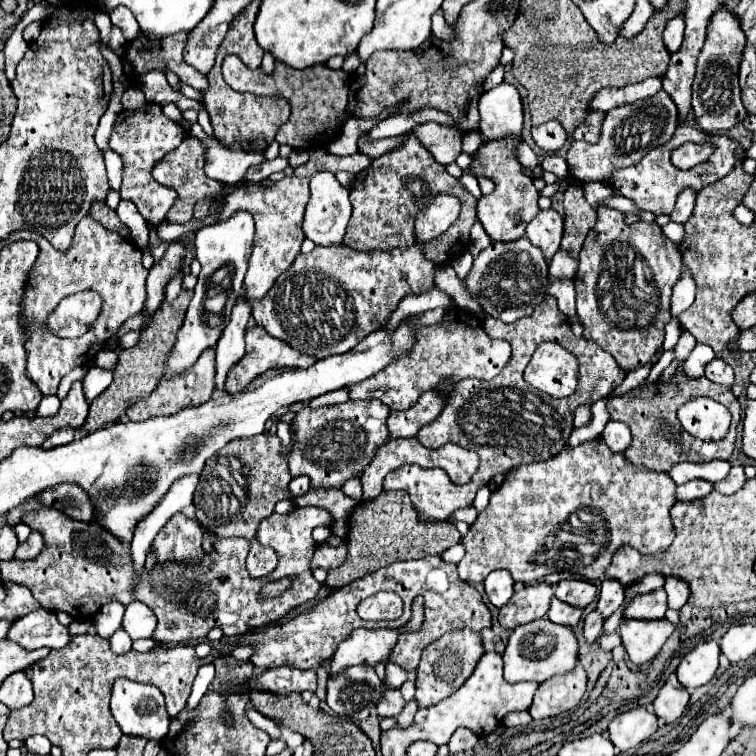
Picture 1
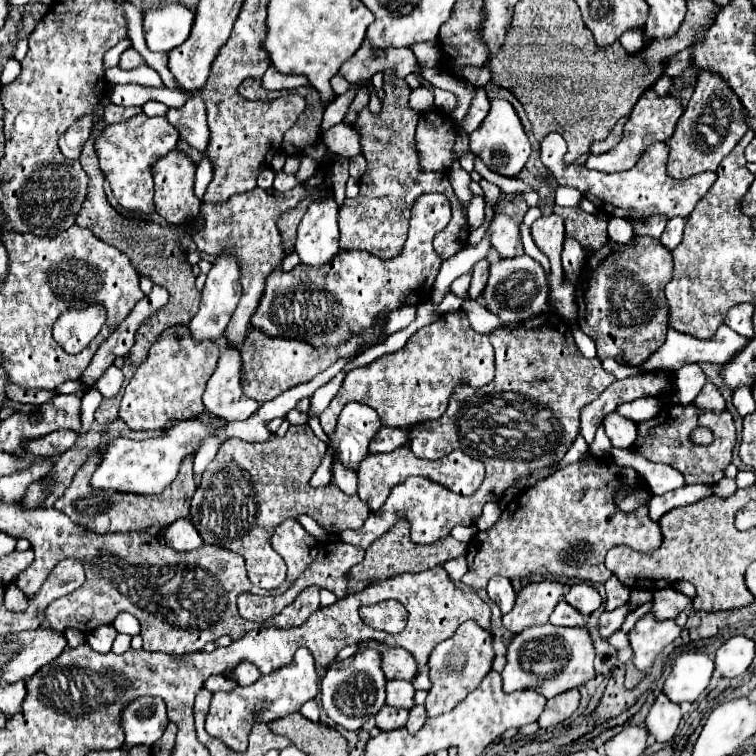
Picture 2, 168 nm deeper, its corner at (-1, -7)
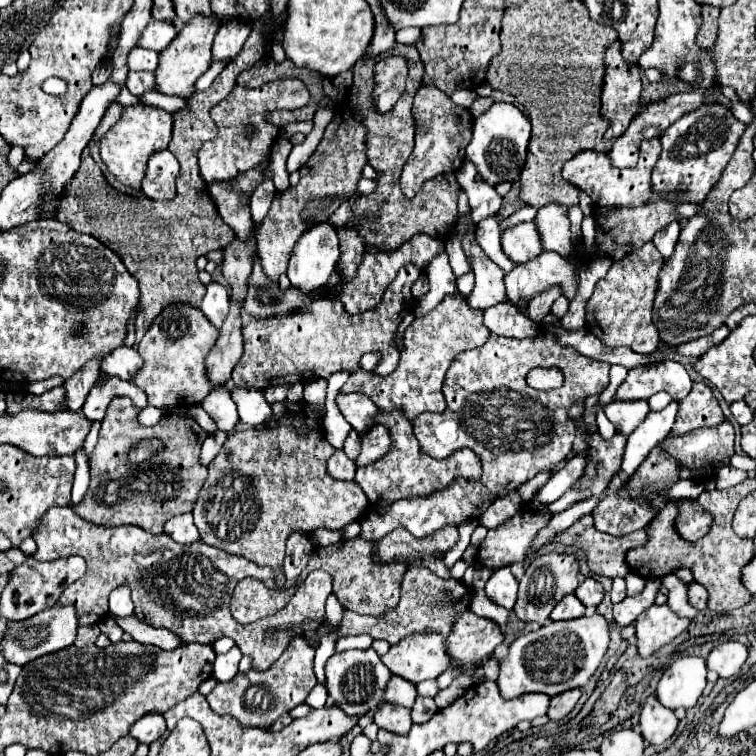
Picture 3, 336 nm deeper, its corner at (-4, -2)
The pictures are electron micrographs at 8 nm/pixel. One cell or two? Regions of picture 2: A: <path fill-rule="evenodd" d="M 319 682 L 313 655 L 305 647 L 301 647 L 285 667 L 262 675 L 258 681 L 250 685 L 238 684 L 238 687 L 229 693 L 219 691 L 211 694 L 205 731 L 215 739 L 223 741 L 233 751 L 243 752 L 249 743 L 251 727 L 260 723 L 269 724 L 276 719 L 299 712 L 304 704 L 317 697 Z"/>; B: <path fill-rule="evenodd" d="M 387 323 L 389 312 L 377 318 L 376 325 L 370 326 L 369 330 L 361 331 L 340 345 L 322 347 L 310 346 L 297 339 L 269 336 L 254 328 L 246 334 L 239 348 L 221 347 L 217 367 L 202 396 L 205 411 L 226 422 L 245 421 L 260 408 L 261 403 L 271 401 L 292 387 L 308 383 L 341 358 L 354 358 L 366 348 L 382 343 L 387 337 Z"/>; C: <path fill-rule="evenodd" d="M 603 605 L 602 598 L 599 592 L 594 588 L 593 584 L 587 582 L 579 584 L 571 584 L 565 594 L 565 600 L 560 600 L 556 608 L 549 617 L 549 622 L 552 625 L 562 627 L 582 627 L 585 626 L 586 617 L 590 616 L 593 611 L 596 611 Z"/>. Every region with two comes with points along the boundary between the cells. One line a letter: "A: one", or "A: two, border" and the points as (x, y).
A: one
B: two, border (239, 348), (241, 390), (260, 404)
C: two, border (564, 600), (574, 606), (585, 617)

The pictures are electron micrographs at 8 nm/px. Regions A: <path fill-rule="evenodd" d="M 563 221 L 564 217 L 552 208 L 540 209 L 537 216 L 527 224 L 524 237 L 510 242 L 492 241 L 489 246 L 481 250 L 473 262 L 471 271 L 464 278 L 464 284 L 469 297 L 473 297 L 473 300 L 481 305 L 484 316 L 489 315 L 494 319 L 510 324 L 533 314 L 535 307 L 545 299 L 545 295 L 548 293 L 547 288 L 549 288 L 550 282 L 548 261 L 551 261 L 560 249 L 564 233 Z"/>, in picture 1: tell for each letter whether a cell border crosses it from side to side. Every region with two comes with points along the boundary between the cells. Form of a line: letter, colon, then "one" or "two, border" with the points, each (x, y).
A: two, border (524, 236), (537, 248), (548, 260)

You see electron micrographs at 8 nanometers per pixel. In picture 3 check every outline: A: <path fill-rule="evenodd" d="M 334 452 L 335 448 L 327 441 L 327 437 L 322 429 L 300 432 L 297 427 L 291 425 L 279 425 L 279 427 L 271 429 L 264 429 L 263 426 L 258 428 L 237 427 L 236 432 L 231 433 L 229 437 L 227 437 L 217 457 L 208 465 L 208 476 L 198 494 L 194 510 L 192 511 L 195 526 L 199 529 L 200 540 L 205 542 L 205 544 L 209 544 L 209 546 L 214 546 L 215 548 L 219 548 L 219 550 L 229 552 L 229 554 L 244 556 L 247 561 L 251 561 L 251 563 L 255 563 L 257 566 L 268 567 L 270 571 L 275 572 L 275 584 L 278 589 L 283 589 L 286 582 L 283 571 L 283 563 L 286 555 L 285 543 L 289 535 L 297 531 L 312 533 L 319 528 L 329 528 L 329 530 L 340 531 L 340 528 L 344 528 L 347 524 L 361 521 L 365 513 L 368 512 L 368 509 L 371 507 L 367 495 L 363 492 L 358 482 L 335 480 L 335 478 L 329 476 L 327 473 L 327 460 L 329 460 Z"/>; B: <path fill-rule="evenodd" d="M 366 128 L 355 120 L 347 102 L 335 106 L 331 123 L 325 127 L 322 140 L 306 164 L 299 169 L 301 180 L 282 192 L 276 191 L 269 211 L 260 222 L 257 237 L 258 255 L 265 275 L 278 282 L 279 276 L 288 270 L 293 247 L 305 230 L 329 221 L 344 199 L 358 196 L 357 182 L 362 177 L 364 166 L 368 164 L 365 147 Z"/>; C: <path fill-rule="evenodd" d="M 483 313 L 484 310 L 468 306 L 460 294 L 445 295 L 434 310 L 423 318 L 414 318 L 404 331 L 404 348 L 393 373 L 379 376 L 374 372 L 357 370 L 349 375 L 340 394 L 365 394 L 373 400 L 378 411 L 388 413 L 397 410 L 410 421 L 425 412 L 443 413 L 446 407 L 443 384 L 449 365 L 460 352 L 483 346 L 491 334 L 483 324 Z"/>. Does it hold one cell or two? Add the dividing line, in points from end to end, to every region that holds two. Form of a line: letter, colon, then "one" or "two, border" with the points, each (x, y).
A: one
B: one
C: one

